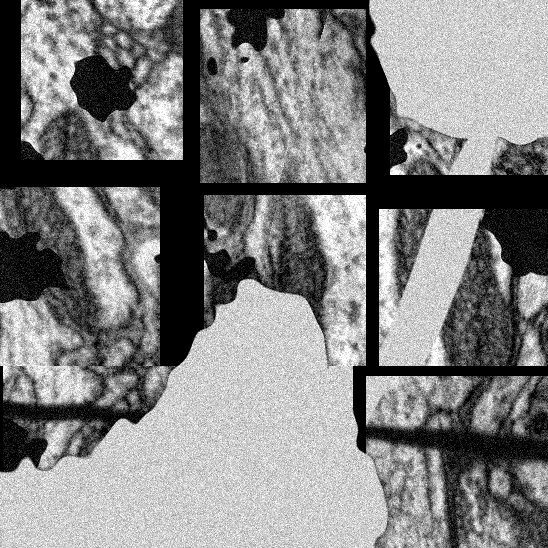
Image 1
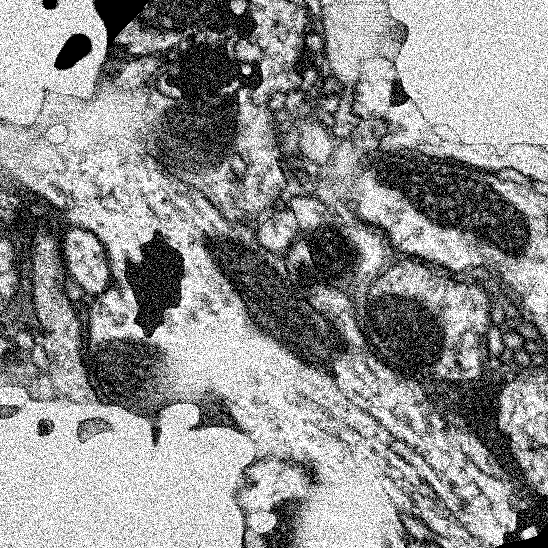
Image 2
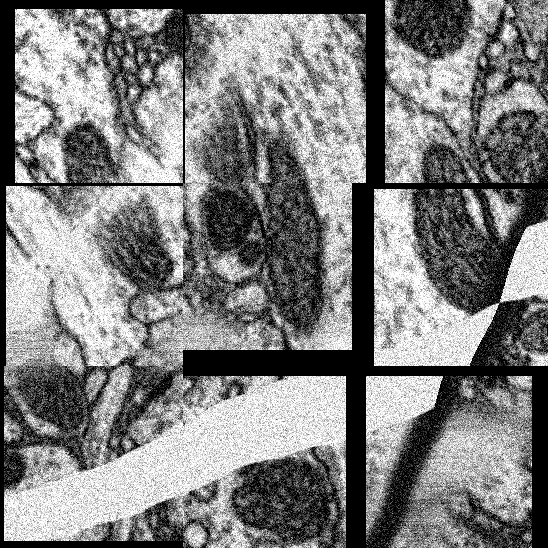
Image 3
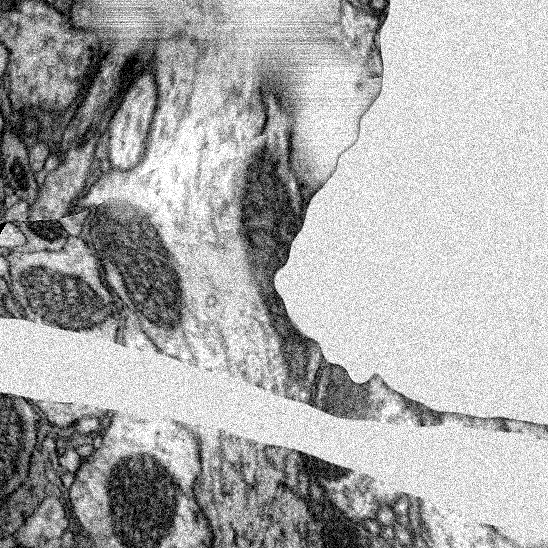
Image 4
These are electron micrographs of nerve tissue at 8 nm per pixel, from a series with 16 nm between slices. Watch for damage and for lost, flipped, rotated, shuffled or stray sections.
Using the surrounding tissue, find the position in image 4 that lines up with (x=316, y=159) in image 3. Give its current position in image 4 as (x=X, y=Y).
(x=268, y=356)

